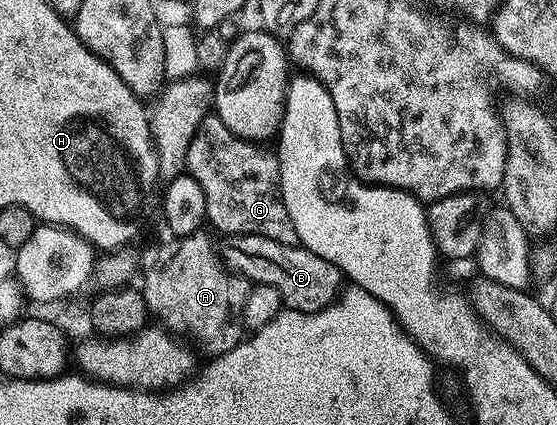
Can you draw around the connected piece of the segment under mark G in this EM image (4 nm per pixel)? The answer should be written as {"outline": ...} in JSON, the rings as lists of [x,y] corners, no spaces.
{"outline":[[[210,113],[198,125],[188,150],[187,174],[202,185],[206,196],[206,220],[229,235],[261,235],[282,245],[300,242],[298,229],[286,213],[280,192],[280,166],[275,154],[267,146],[238,137]]]}

